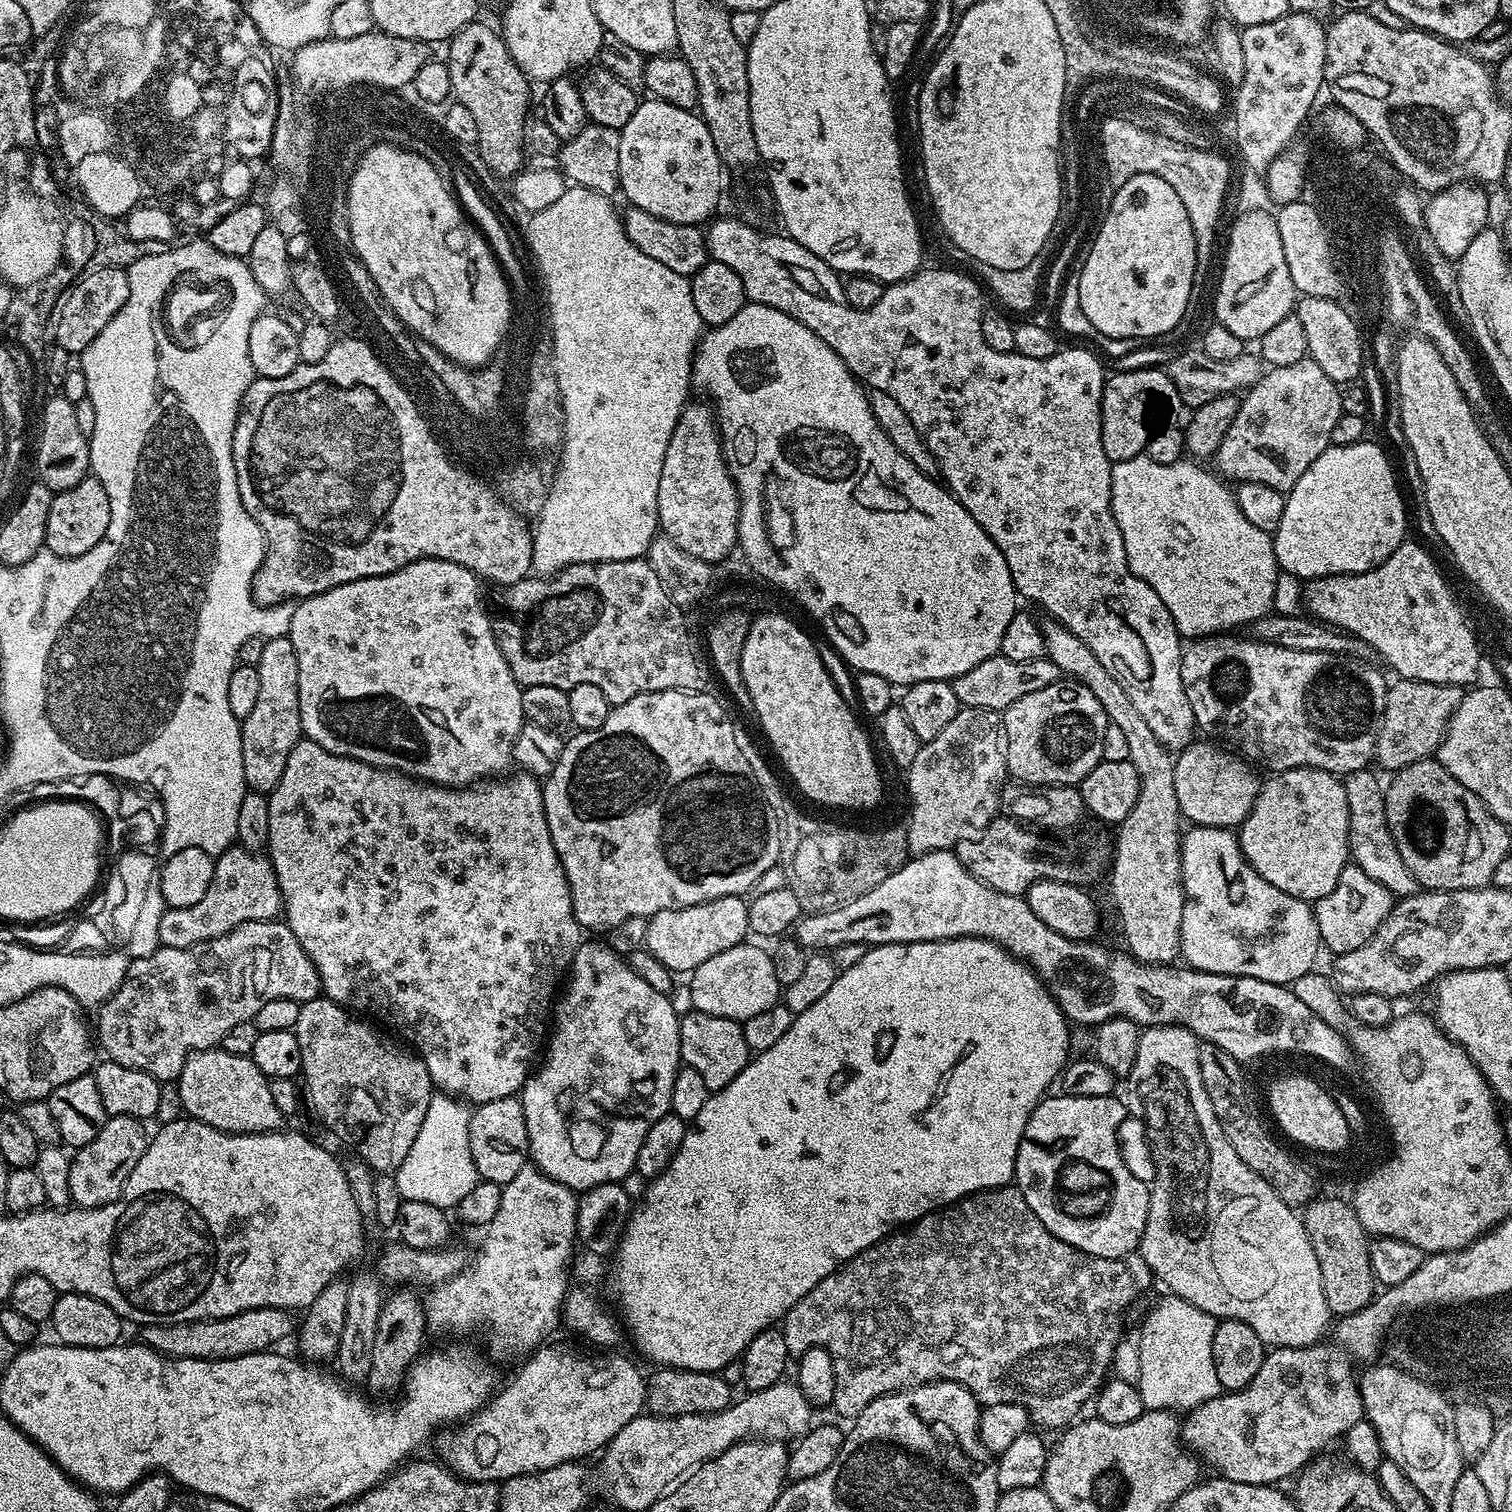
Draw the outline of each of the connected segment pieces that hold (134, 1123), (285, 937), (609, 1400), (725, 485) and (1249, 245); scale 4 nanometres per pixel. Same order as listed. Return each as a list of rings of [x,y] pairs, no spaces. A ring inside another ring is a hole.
[[[108,1116],[98,1134],[86,1146],[75,1149],[70,1166],[70,1194],[77,1208],[101,1208],[124,1193],[126,1182],[138,1166],[146,1147],[141,1121],[133,1116]]]
[[[279,919],[242,922],[242,926],[230,930],[230,934],[189,948],[157,946],[152,952],[137,955],[116,993],[99,1005],[100,1017],[96,1026],[94,1024],[94,1032],[107,1059],[142,1070],[161,1082],[172,1082],[179,1077],[190,1054],[219,1046],[222,1037],[233,1026],[238,1026],[238,1022],[255,1020],[266,1002],[274,1002],[274,998],[303,1002],[319,997],[321,992],[318,970],[287,923]]]
[[[551,1344],[541,1345],[535,1349],[530,1355],[530,1359],[513,1378],[512,1382],[499,1394],[499,1392],[479,1411],[475,1412],[458,1427],[443,1431],[438,1442],[438,1457],[441,1463],[448,1470],[464,1480],[486,1481],[488,1483],[503,1482],[510,1477],[518,1477],[522,1474],[540,1472],[542,1469],[552,1469],[556,1465],[562,1465],[571,1462],[584,1460],[586,1456],[593,1453],[595,1455],[601,1451],[605,1444],[612,1440],[614,1434],[622,1427],[641,1415],[647,1405],[647,1381],[641,1376],[635,1364],[624,1356],[618,1355],[618,1352],[604,1352],[598,1356],[584,1356],[578,1352],[572,1352],[566,1346],[550,1346]]]
[[[685,403],[674,434],[670,434],[666,458],[662,458],[656,518],[659,531],[686,554],[716,566],[738,548],[736,527],[740,521],[740,493],[724,461],[713,409],[707,403],[692,403]]]
[[[1241,211],[1240,217],[1228,232],[1228,253],[1224,256],[1224,269],[1220,272],[1220,285],[1216,288],[1215,323],[1226,326],[1245,342],[1256,342],[1266,330],[1270,330],[1282,318],[1293,315],[1298,293],[1294,278],[1290,278],[1290,266],[1286,266],[1286,254],[1282,254],[1282,234],[1278,234],[1275,215],[1271,211]]]

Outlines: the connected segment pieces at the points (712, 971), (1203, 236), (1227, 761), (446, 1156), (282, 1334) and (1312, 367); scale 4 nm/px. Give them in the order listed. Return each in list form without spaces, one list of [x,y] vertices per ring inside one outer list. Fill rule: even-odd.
[[[756,942],[730,946],[730,950],[714,954],[714,958],[702,962],[702,966],[690,973],[689,980],[692,981],[687,981],[686,987],[692,995],[692,1007],[695,1011],[743,1022],[777,1004],[782,996],[782,987],[775,977],[769,949],[759,948],[752,943]]]
[[[1112,120],[1104,128],[1104,147],[1108,156],[1109,167],[1112,168],[1112,176],[1116,186],[1125,184],[1130,178],[1135,176],[1145,176],[1154,174],[1158,178],[1166,178],[1170,186],[1174,186],[1174,194],[1182,198],[1182,206],[1186,206],[1186,214],[1190,218],[1190,226],[1194,230],[1194,242],[1196,243],[1196,275],[1204,278],[1208,272],[1208,267],[1212,264],[1212,243],[1216,240],[1216,227],[1220,224],[1220,215],[1224,212],[1224,199],[1228,196],[1228,183],[1233,183],[1234,172],[1228,165],[1228,160],[1224,156],[1219,156],[1219,151],[1198,149],[1194,146],[1182,148],[1181,145],[1171,144],[1170,140],[1161,140],[1158,137],[1148,136],[1145,132],[1140,132],[1139,128],[1132,127],[1132,124],[1120,123],[1120,120]]]
[[[1210,740],[1206,742],[1193,741],[1187,747],[1181,749],[1175,757],[1174,788],[1177,795],[1181,815],[1193,825],[1206,828],[1235,829],[1244,823],[1254,802],[1257,800],[1262,787],[1261,777],[1250,768],[1245,759],[1238,757],[1231,751],[1224,751],[1221,745]]]
[[[447,1094],[433,1095],[430,1110],[426,1110],[426,1119],[422,1122],[422,1130],[418,1130],[418,1138],[414,1138],[414,1146],[410,1146],[410,1154],[406,1154],[406,1162],[394,1174],[396,1188],[405,1200],[422,1202],[426,1198],[424,1192],[424,1176],[436,1193],[430,1196],[432,1203],[441,1206],[458,1206],[470,1190],[478,1182],[474,1158],[470,1154],[470,1118],[469,1105],[455,1096]]]
[[[255,1308],[246,1310],[242,1314],[227,1316],[221,1320],[192,1320],[189,1324],[149,1324],[139,1329],[139,1339],[147,1347],[153,1348],[161,1356],[185,1356],[195,1360],[229,1360],[245,1356],[251,1352],[266,1352],[275,1349],[288,1335],[291,1337],[294,1332],[293,1313],[286,1308]]]
[[[1307,358],[1294,362],[1294,366],[1268,368],[1257,384],[1243,393],[1238,414],[1222,446],[1218,446],[1216,451],[1215,471],[1228,482],[1258,482],[1286,494],[1332,444],[1334,426],[1338,418],[1344,415],[1340,389],[1341,385],[1326,378],[1325,372],[1318,367],[1318,362]]]

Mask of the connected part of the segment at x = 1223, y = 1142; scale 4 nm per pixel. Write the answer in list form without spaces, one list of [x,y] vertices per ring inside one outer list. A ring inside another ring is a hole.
[[[1155,1024],[1152,1028],[1144,1028],[1138,1042],[1138,1058],[1134,1058],[1134,1080],[1144,1084],[1146,1102],[1150,1102],[1150,1094],[1154,1090],[1164,1094],[1164,1104],[1168,1098],[1176,1100],[1172,1092],[1176,1086],[1192,1088],[1192,1106],[1198,1114],[1200,1126],[1204,1130],[1204,1148],[1194,1144],[1194,1152],[1190,1158],[1196,1162],[1196,1182],[1194,1188],[1188,1188],[1184,1194],[1162,1192],[1162,1180],[1158,1188],[1152,1188],[1156,1194],[1148,1194],[1148,1217],[1144,1233],[1140,1239],[1138,1254],[1150,1266],[1153,1277],[1165,1284],[1171,1295],[1184,1299],[1190,1306],[1213,1316],[1217,1321],[1237,1320],[1246,1323],[1261,1339],[1265,1346],[1275,1348],[1304,1348],[1321,1343],[1325,1339],[1324,1331],[1329,1331],[1330,1313],[1326,1294],[1322,1286],[1322,1270],[1318,1270],[1318,1254],[1314,1254],[1314,1246],[1310,1246],[1310,1238],[1304,1229],[1304,1221],[1275,1190],[1238,1154],[1234,1154],[1234,1146],[1222,1134],[1222,1126],[1214,1114],[1214,1106],[1210,1106],[1210,1098],[1206,1098],[1206,1086],[1202,1086],[1202,1070],[1198,1070],[1198,1050],[1201,1041],[1196,1035],[1181,1024]]]

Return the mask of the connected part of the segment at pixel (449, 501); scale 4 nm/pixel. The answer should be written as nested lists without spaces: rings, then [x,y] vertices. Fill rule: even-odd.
[[[363,339],[340,340],[333,343],[326,358],[313,364],[299,363],[296,369],[285,377],[269,380],[253,379],[251,386],[240,400],[238,418],[234,426],[232,439],[232,457],[238,482],[238,494],[246,514],[258,522],[264,531],[266,551],[260,568],[252,579],[252,597],[258,604],[283,604],[291,601],[291,596],[303,598],[319,592],[342,586],[362,578],[374,578],[390,574],[415,560],[445,560],[454,562],[470,570],[477,578],[493,580],[496,586],[516,584],[532,572],[532,537],[533,533],[524,523],[525,517],[517,514],[497,495],[491,483],[483,484],[467,467],[459,468],[457,461],[446,451],[445,445],[436,441],[434,433],[428,429],[426,421],[420,417],[421,409],[410,398],[410,394],[392,376],[391,371],[380,367],[375,361],[376,352]]]

